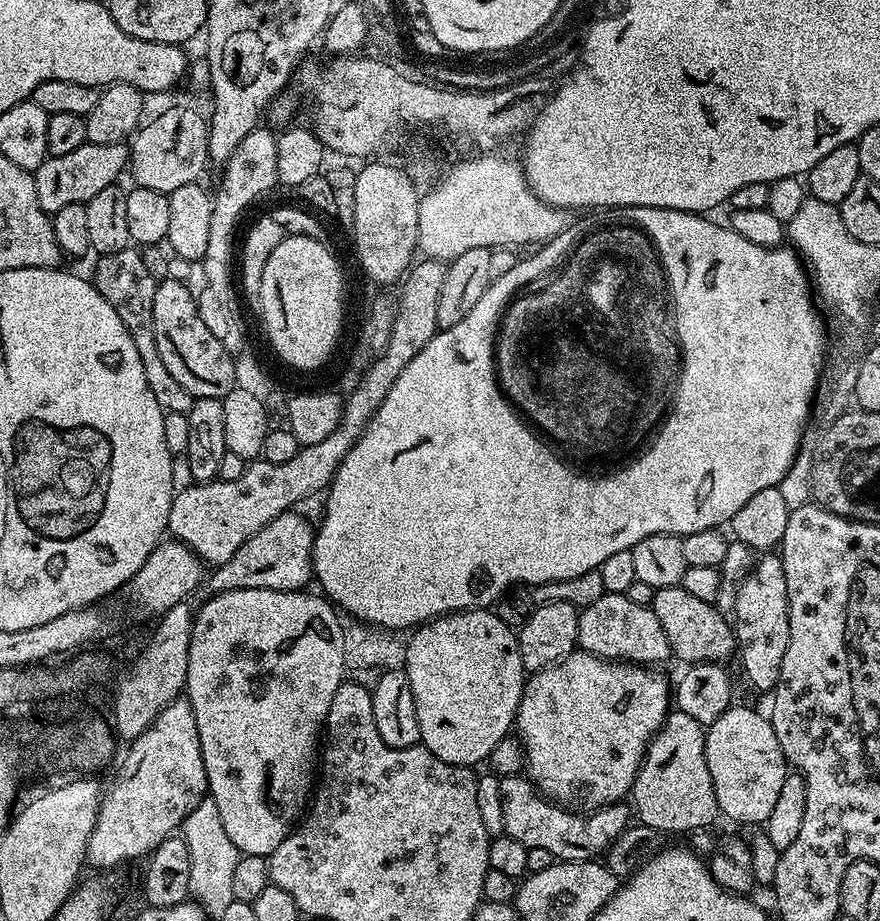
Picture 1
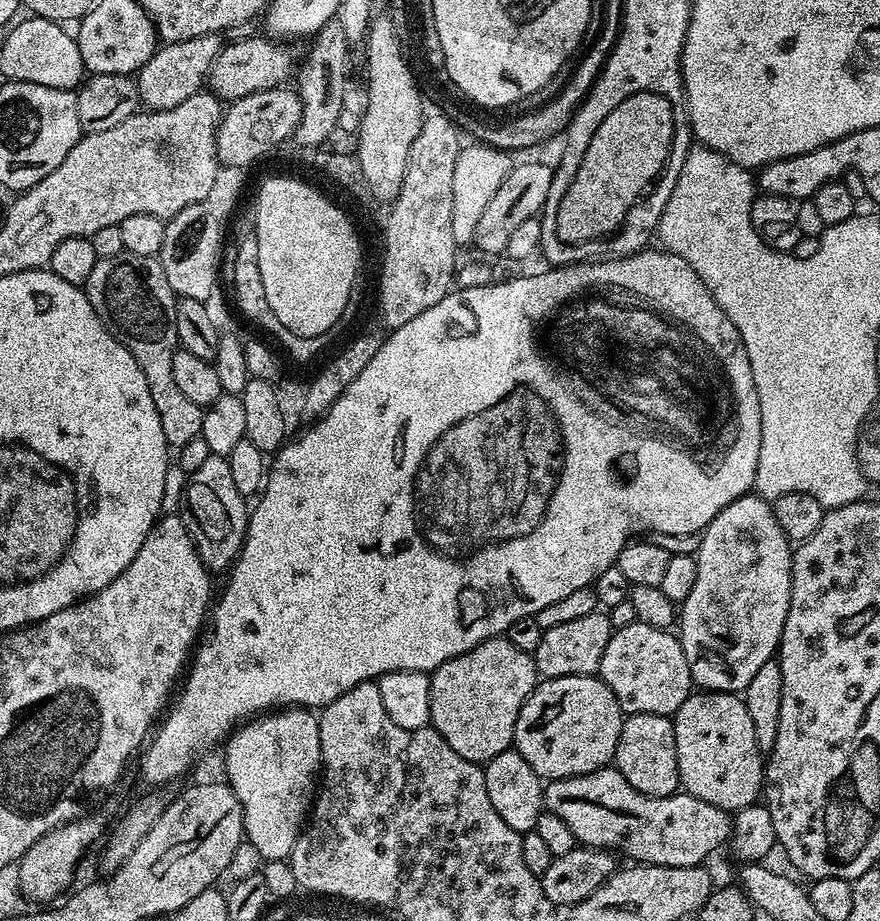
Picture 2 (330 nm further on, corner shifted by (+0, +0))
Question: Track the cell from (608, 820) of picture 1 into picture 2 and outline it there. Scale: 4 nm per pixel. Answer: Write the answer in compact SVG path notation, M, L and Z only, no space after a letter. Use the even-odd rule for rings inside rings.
M614 766L599 768L590 774L547 781L544 785L544 806L547 811L558 814L558 818L562 818L562 822L566 822L566 826L570 826L570 830L574 833L577 845L586 848L603 848L605 850L611 850L616 854L625 852L630 858L629 861L632 862L657 864L658 866L674 866L675 868L694 868L703 865L705 863L704 859L706 859L715 848L720 848L723 844L725 847L725 845L729 843L732 834L732 825L734 823L733 817L725 812L723 808L710 806L710 802L702 802L683 790L676 791L672 796L647 796L646 794L642 794L638 790L634 790L634 786L630 786L630 782L626 782L626 778L622 778L622 774Z

